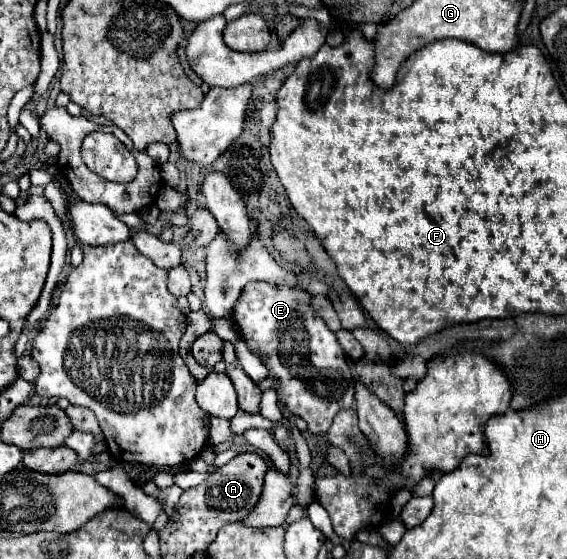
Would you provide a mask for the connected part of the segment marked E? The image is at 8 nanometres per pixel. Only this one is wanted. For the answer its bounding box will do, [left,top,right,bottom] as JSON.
[232,283,352,433]

